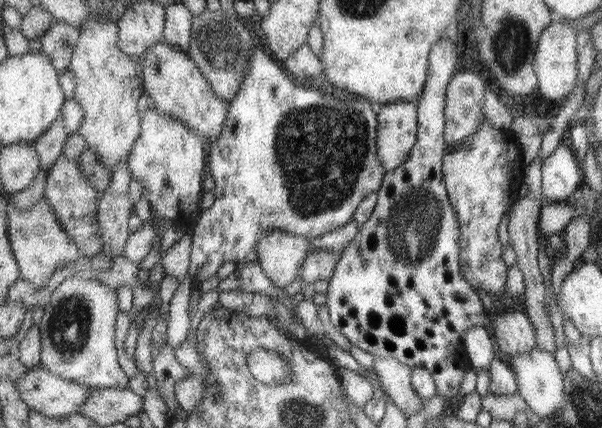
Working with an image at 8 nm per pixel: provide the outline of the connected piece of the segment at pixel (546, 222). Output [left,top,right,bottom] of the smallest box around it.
[539,193,585,236]

